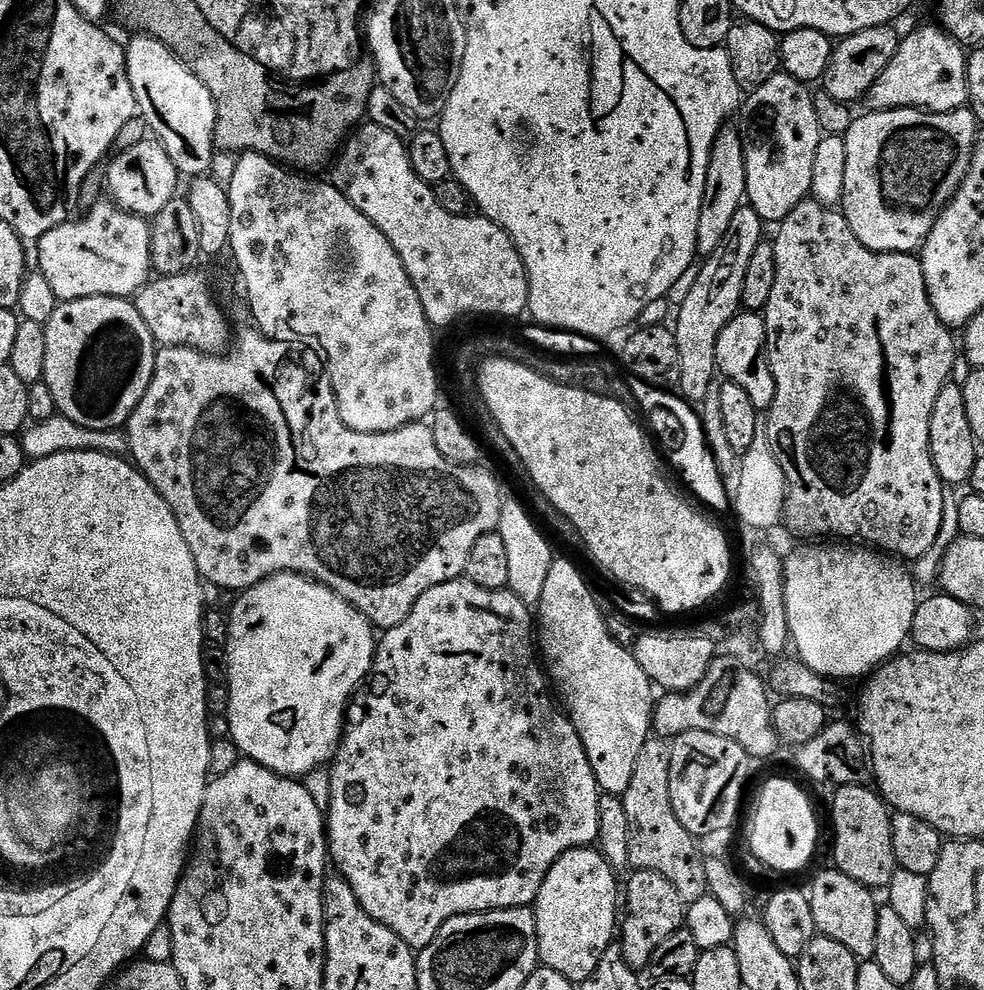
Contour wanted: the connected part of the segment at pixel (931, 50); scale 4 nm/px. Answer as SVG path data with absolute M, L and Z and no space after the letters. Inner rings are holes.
M939 26L914 29L909 36L905 35L901 39L890 66L886 66L878 82L870 86L866 104L869 104L872 107L869 109L876 114L899 108L923 109L927 113L959 113L959 108L968 104L968 56L965 49Z

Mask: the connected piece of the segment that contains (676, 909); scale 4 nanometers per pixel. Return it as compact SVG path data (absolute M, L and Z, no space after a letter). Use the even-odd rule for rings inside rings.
M639 870L631 873L633 876L626 884L626 908L628 904L628 917L623 917L618 928L618 948L624 951L624 960L632 968L648 968L656 956L658 946L666 942L675 932L685 927L684 911L686 905L683 898L662 878L662 874L642 872Z

